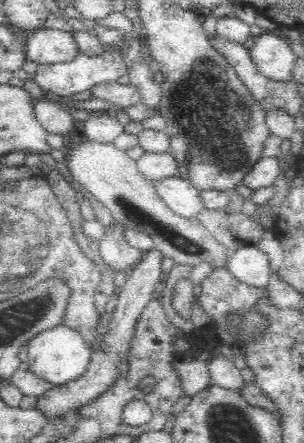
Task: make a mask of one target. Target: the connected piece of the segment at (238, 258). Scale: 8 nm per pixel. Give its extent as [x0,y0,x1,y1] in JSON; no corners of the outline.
[226,246,271,287]

